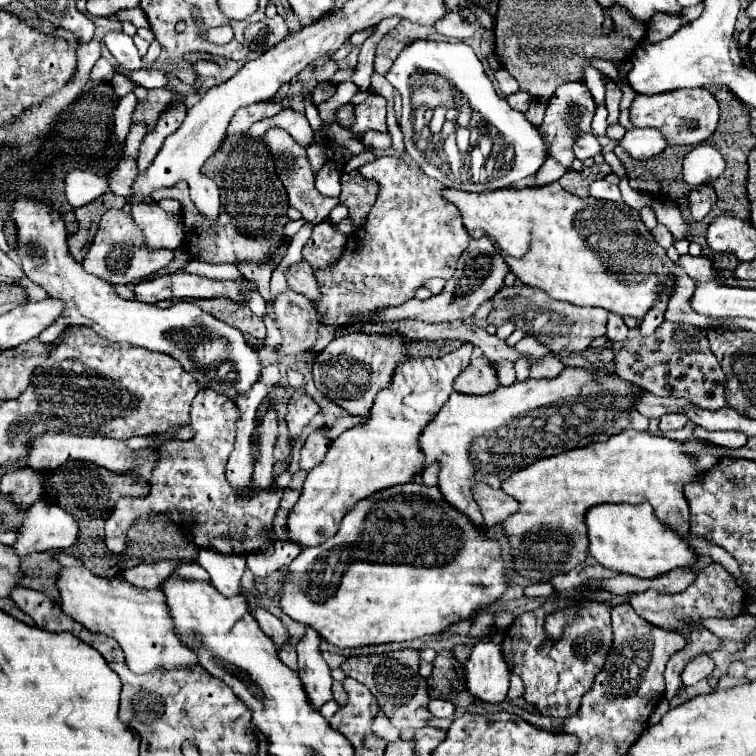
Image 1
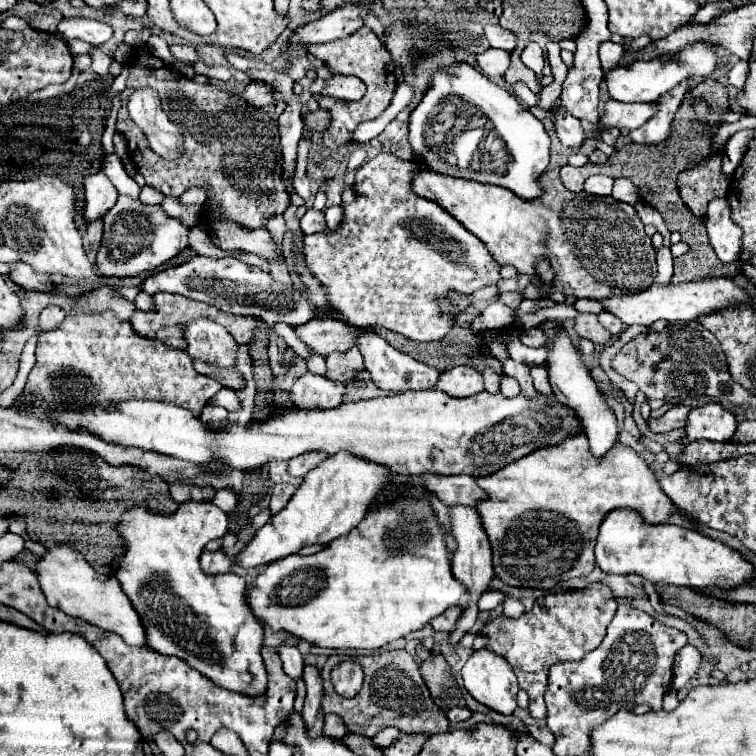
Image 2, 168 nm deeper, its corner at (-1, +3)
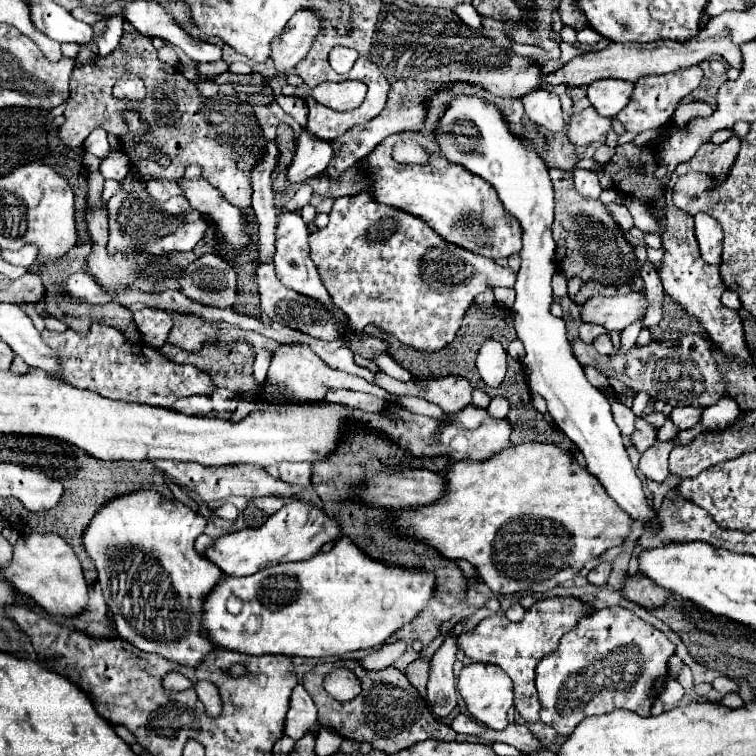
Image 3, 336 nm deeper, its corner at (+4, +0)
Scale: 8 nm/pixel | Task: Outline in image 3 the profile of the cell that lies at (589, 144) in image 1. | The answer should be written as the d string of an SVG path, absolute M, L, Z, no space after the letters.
M537 89L533 93L527 93L521 101L523 101L527 117L533 123L545 127L551 133L563 131L565 123L563 123L563 115L561 115L561 101L555 93Z

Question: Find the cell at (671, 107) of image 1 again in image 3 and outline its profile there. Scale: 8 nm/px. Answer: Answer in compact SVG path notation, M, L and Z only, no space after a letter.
M589 107L571 117L567 137L577 147L597 143L603 135L607 135L613 129L611 121L613 121L611 117L603 117L593 107Z

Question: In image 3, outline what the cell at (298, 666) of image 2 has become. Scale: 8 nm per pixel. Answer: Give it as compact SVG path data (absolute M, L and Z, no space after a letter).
M297 683L291 695L289 713L285 719L285 733L291 739L301 739L307 731L317 731L317 707L301 683Z

